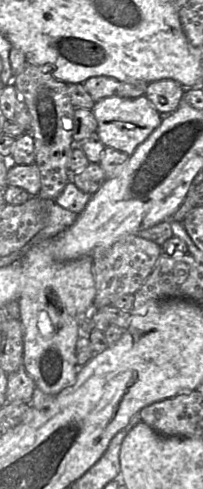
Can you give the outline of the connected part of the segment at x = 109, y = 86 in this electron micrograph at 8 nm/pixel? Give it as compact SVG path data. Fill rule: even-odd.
M97 76L87 79L83 85L92 99L97 102L111 96L138 98L145 95L148 83L122 82L111 77Z

